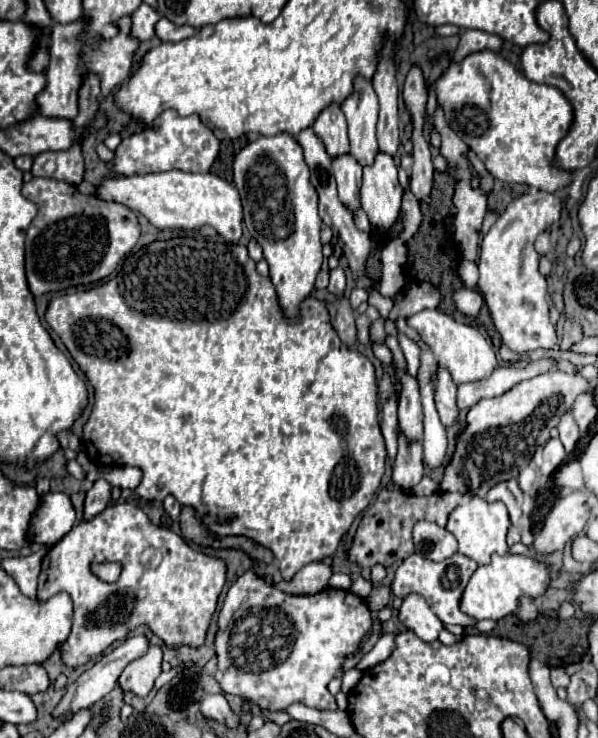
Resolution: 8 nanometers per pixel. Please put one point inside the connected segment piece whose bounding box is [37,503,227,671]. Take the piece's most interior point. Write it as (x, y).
(176, 600)

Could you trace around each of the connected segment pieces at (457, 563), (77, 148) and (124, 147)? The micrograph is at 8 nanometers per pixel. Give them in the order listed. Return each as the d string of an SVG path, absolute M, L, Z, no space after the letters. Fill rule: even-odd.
M419 553L407 557L397 573L395 573L395 579L393 579L393 593L399 595L399 597L405 597L409 593L419 593L427 599L429 607L435 611L435 615L443 621L443 623L457 623L457 625L463 625L463 627L469 627L475 623L473 617L465 615L459 611L459 599L461 599L461 593L471 577L471 573L477 569L477 563L461 553L455 553L451 555L449 559L441 561L441 563L435 563L435 561L429 561L425 557L421 557Z
M83 137L63 151L39 153L33 161L33 169L31 169L33 177L49 177L49 179L71 183L71 185L79 185L83 181L81 141Z
M167 109L155 121L155 129L145 129L139 135L123 139L119 149L115 151L115 161L109 165L113 165L113 169L119 175L145 175L171 169L207 173L217 153L219 153L219 139L205 125L201 125L197 115L181 117L177 111Z

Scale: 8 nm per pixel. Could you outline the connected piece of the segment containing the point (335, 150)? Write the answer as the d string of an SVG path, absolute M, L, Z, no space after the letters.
M329 105L329 109L323 109L313 123L313 129L325 143L325 149L331 157L349 151L347 121L341 113L341 105Z

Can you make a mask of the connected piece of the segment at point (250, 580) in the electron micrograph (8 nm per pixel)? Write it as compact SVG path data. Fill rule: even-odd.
M255 571L243 573L229 589L225 597L225 605L219 613L219 633L215 637L215 649L219 657L219 685L225 693L233 693L243 697L245 701L257 703L261 709L271 713L287 711L293 703L303 703L315 709L337 709L335 697L327 691L327 683L339 675L339 665L347 655L353 655L359 641L371 627L369 607L361 597L351 591L327 587L315 595L289 595L279 591L275 585L269 585ZM253 611L267 611L269 623L275 617L275 629L257 629L249 627Z

